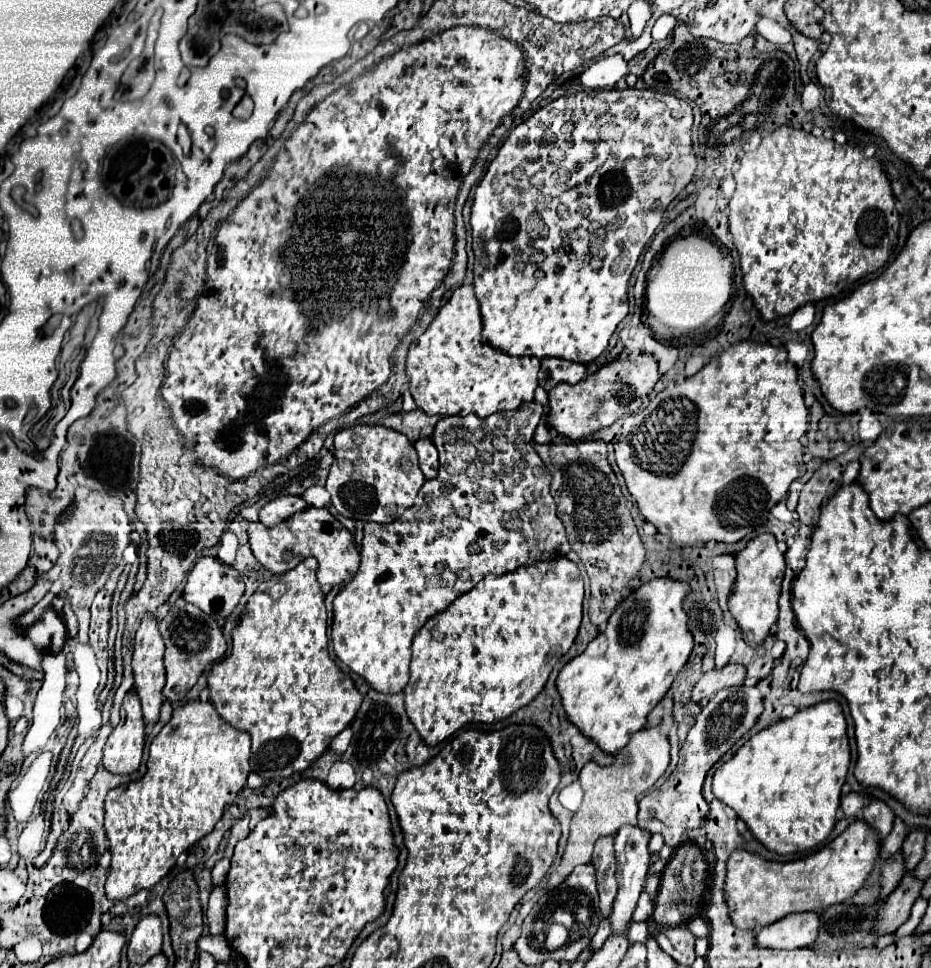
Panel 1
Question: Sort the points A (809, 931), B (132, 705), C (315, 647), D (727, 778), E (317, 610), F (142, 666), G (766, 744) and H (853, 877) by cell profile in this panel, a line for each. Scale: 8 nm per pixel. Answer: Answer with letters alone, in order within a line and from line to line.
A
B
C E
D G
F
H

